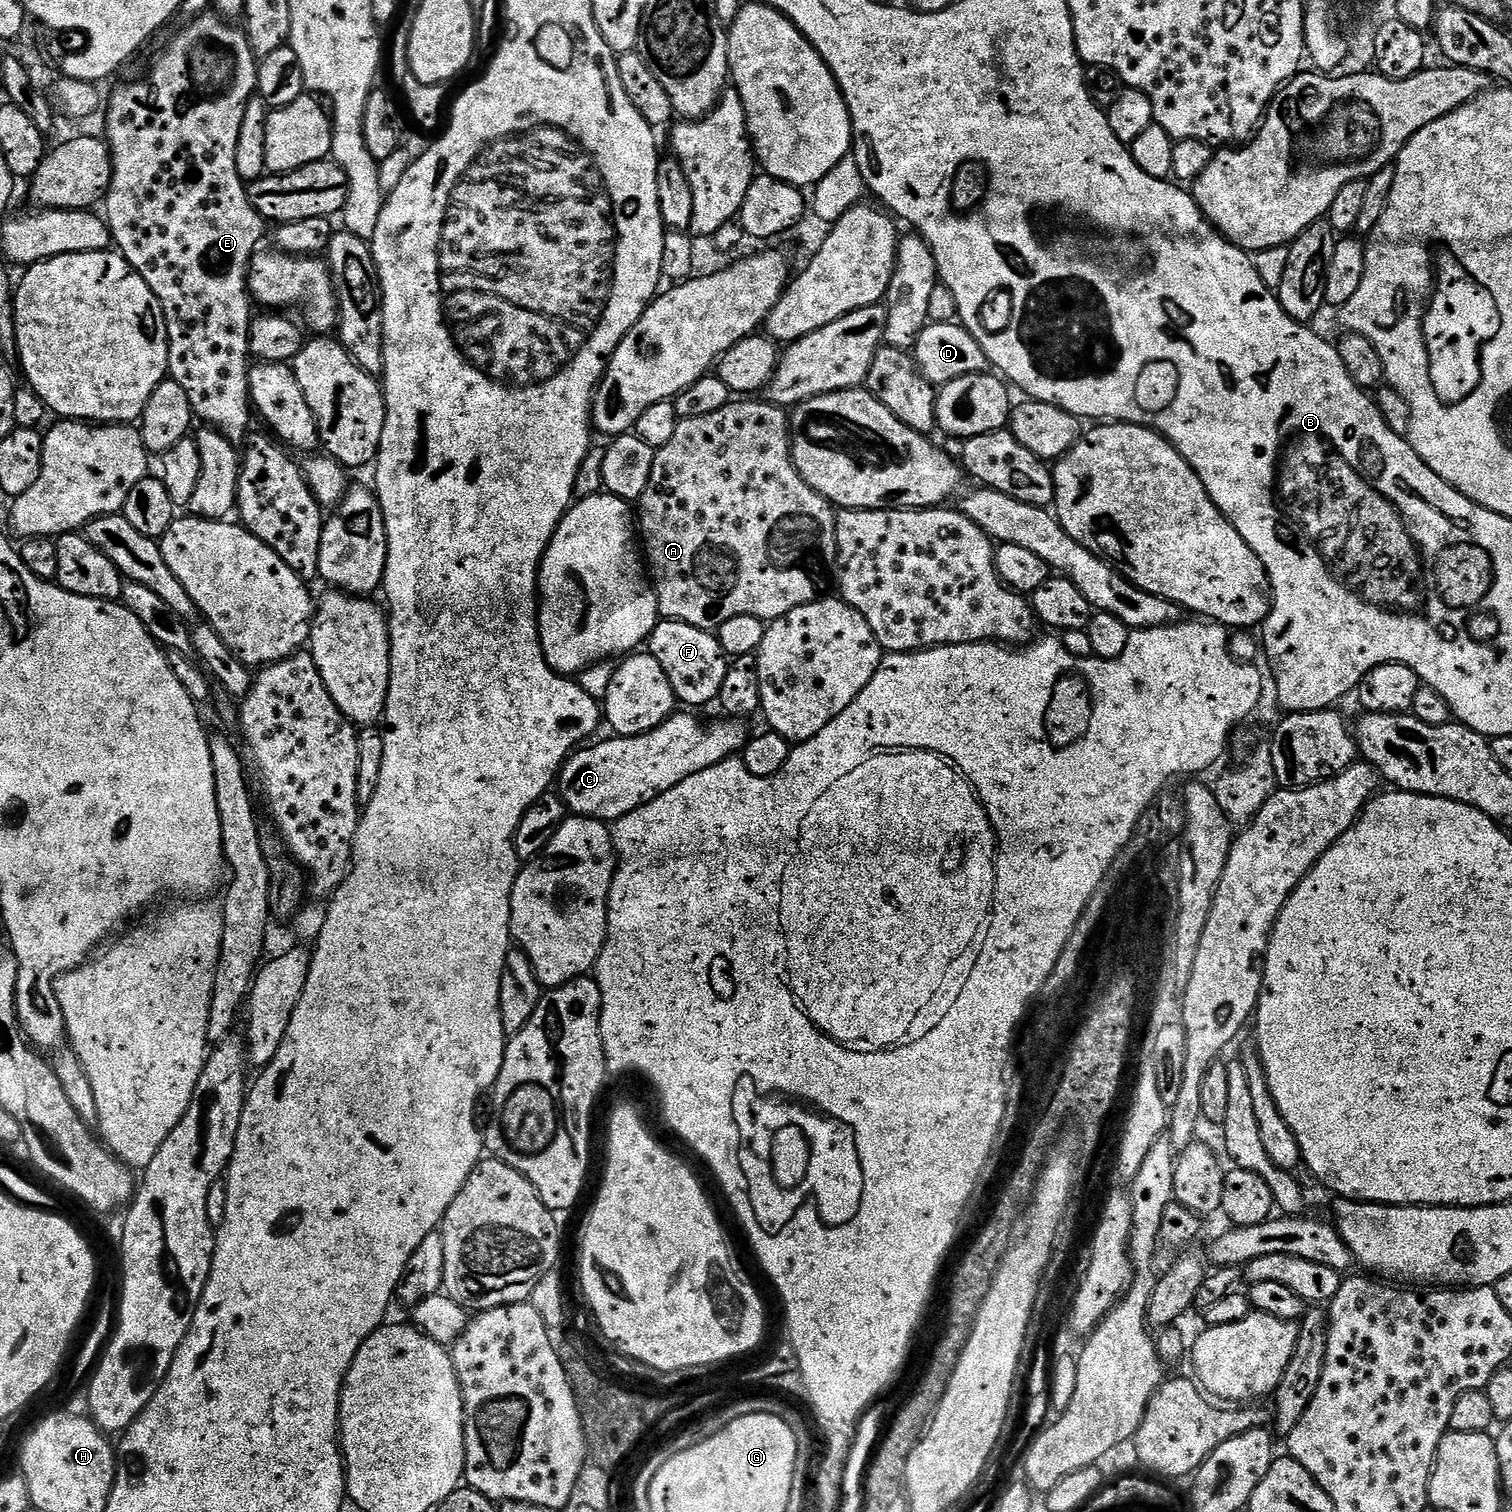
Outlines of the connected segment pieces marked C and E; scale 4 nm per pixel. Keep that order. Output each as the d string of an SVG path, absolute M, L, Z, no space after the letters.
M691 711L673 712L669 720L662 722L646 734L613 735L612 740L604 740L601 744L592 742L573 751L572 755L564 761L558 777L558 795L563 798L569 813L605 822L621 820L638 806L666 794L666 790L678 786L678 782L690 778L690 774L710 770L710 766L718 766L718 762L733 759L750 739L749 733L744 733L744 728L740 725L743 723L739 719L723 718L724 720L716 720L713 724L703 724L698 717L691 716L688 712Z
M201 14L199 16L193 16L187 21L188 25L169 42L164 48L164 53L156 60L156 65L148 72L148 77L145 80L136 80L133 84L124 84L121 88L116 88L112 92L112 97L107 97L106 111L104 116L104 132L108 142L108 148L112 152L112 181L108 187L108 194L102 201L102 212L108 222L108 228L112 232L113 245L118 249L121 256L126 258L126 262L130 262L132 269L138 274L142 274L142 278L146 282L146 286L150 286L150 290L154 290L154 294L158 298L158 302L162 306L162 314L166 318L166 326L168 327L168 376L174 382L178 382L178 386L182 386L182 390L186 390L186 398L190 398L190 406L192 407L192 415L197 421L203 422L205 425L216 428L225 436L231 444L240 446L247 441L250 435L250 429L248 427L252 424L252 416L254 418L254 409L252 407L252 392L248 388L248 374L250 371L250 326L254 319L254 301L248 291L248 268L252 264L252 257L256 255L258 249L261 247L260 239L264 236L264 227L266 227L266 221L263 216L259 216L254 210L254 206L250 202L248 197L248 189L246 182L238 174L238 162L236 161L236 155L238 154L238 130L242 130L242 118L246 114L246 106L249 100L253 96L257 95L256 90L256 69L258 67L258 57L250 50L250 42L248 41L248 35L244 33L243 27L234 25L235 23L229 22L225 17L219 14Z

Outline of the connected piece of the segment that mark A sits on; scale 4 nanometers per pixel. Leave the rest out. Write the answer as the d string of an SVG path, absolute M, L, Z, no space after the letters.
M740 398L735 402L729 402L726 406L722 406L722 410L714 410L714 414L705 414L702 418L690 418L689 420L680 420L671 436L670 442L666 442L666 446L656 449L656 457L654 458L654 467L650 469L650 482L646 482L646 490L641 494L638 507L638 536L642 541L642 552L646 557L647 567L650 569L650 579L656 589L656 597L660 603L660 615L665 620L681 620L695 628L707 628L715 630L722 626L722 622L726 622L730 618L738 618L738 614L750 614L756 616L762 621L771 622L777 620L780 616L784 616L790 610L794 610L798 606L806 606L812 604L825 595L824 592L834 584L834 569L836 566L836 514L837 509L822 494L818 494L818 490L814 490L802 478L802 474L798 474L798 470L792 461L792 434L790 431L790 416L785 409L778 404L770 404L764 398Z

